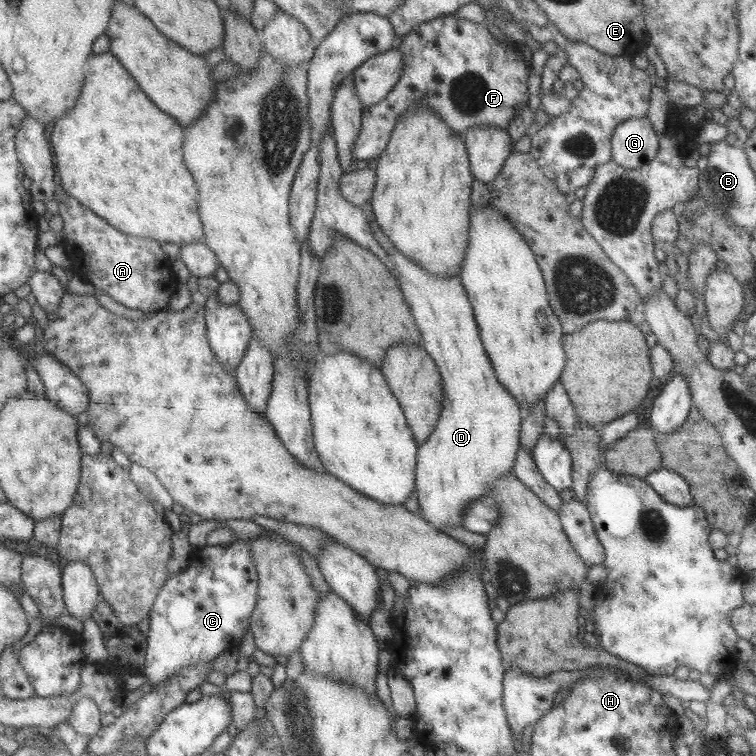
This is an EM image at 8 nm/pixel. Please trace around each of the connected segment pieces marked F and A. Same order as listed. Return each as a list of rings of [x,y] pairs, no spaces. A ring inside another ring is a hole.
[[[443,15],[412,27],[407,34],[400,37],[395,47],[404,55],[403,71],[385,98],[362,110],[360,130],[353,142],[355,160],[368,161],[381,155],[399,114],[417,105],[427,105],[429,109],[433,109],[433,113],[437,113],[446,122],[453,134],[463,135],[473,126],[499,128],[506,132],[509,121],[515,113],[515,105],[527,103],[529,63],[519,47],[509,48],[502,44],[491,36],[483,23],[476,24],[463,18],[455,18],[453,15]]]
[[[67,194],[62,200],[57,202],[57,214],[62,219],[63,240],[69,244],[65,248],[73,254],[75,264],[80,267],[73,268],[73,276],[103,290],[125,308],[143,313],[165,310],[179,283],[160,244],[153,239],[123,234]]]

